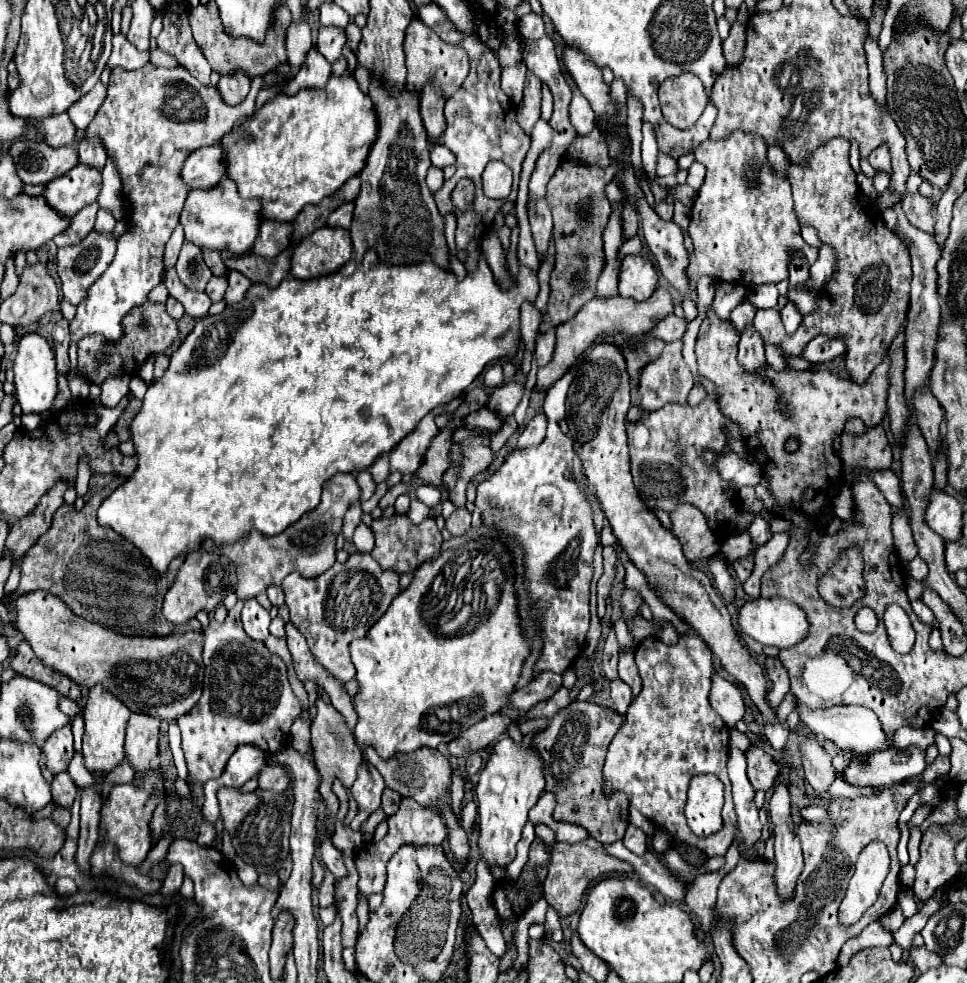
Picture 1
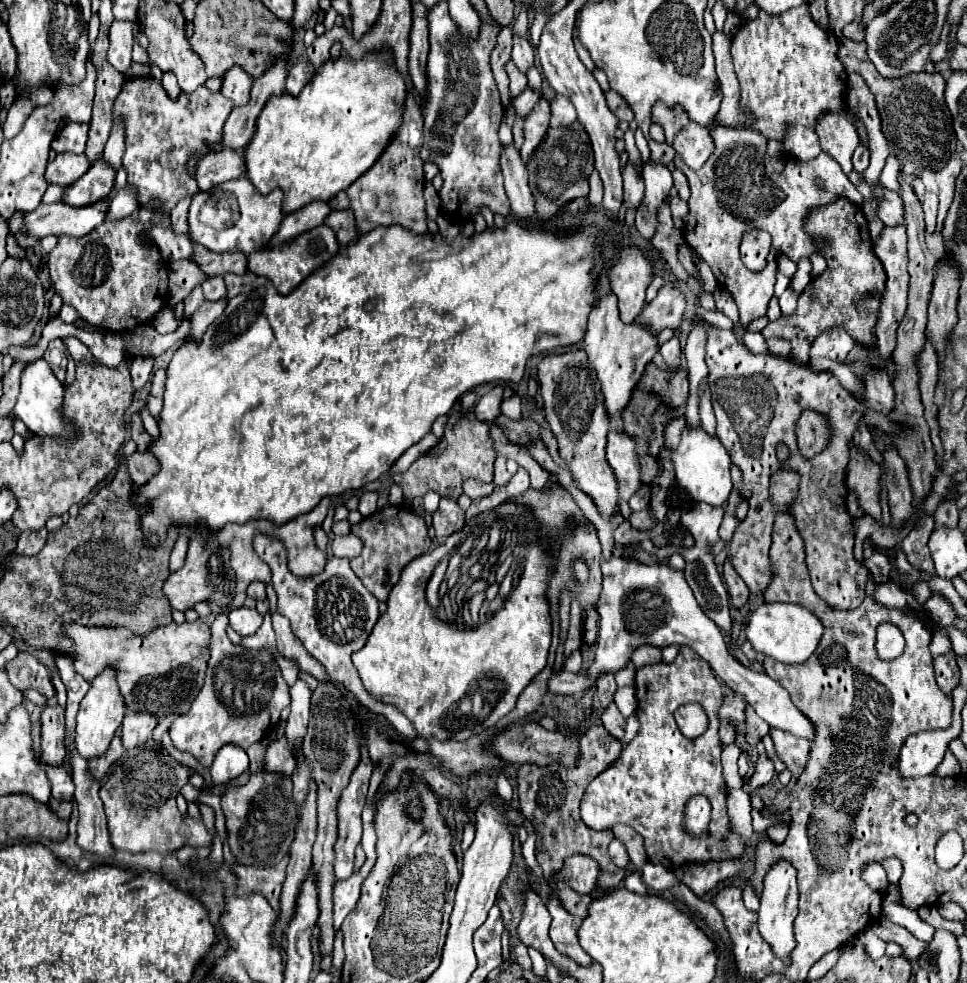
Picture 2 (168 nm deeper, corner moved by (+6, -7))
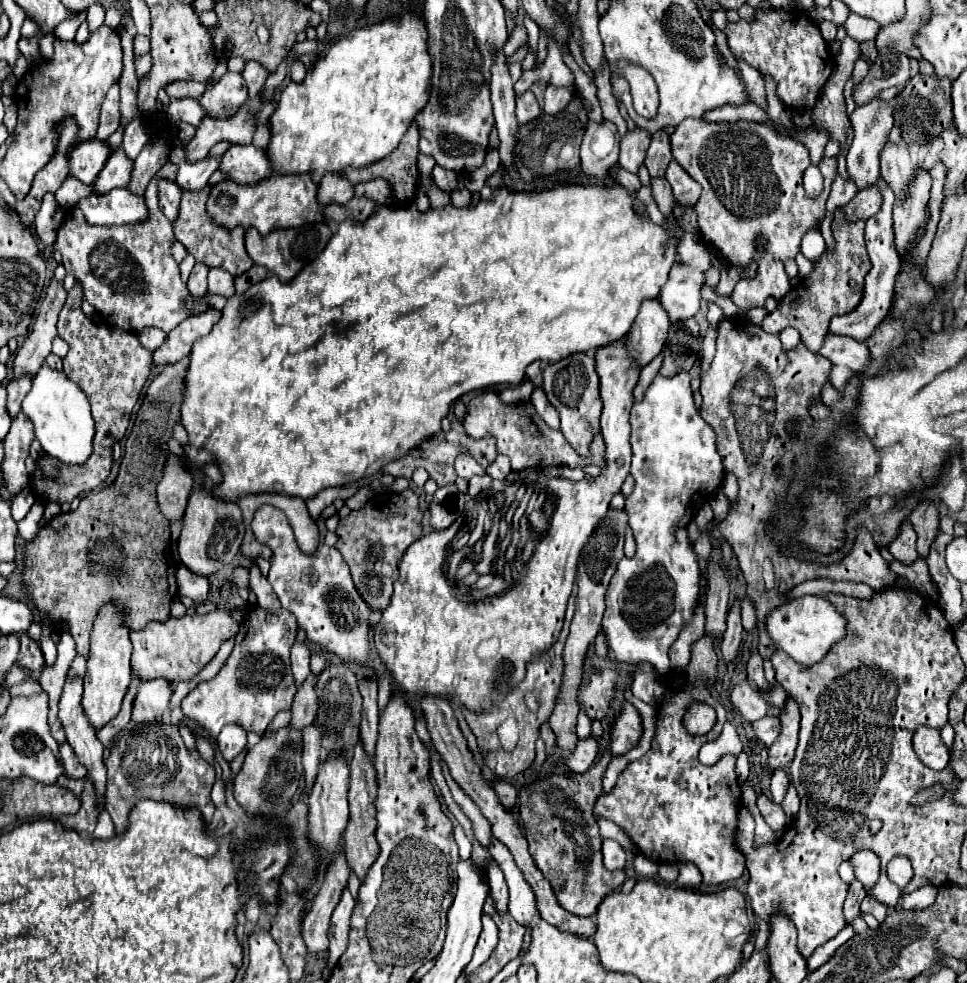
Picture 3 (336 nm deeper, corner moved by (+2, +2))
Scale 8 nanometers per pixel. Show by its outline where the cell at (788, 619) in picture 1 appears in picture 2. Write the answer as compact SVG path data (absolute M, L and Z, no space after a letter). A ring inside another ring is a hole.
M762 603L752 611L746 625L746 639L752 647L768 657L782 663L802 663L806 661L822 637L822 623L808 609L794 603Z

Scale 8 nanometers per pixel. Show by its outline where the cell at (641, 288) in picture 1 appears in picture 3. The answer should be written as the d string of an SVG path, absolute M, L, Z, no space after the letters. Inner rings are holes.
M562 182L554 188L546 188L542 192L512 192L508 190L506 186L498 188L494 192L494 196L490 200L482 200L476 204L476 206L470 206L470 208L456 208L452 204L446 204L442 208L428 208L426 212L420 212L414 204L404 204L404 206L396 206L396 208L380 208L376 210L368 220L364 222L354 222L354 220L344 220L336 234L330 238L330 242L326 244L326 248L306 266L302 268L302 272L290 280L288 284L282 284L276 276L270 276L258 284L254 284L248 292L244 294L234 294L224 312L222 312L222 318L218 320L218 324L214 326L214 330L204 336L202 340L196 340L194 346L192 346L192 354L190 354L190 368L188 368L188 374L186 374L186 390L184 390L184 404L182 404L182 426L186 428L188 436L190 436L190 446L186 446L186 454L188 458L196 464L196 466L202 466L202 464L216 464L222 472L222 478L224 482L216 488L212 488L212 492L222 498L222 500L236 500L238 496L244 496L244 494L250 494L250 492L286 492L288 496L300 496L300 498L312 498L316 496L318 492L326 490L326 488L340 488L340 486L346 486L346 484L352 484L352 482L358 482L362 480L364 476L372 476L376 474L384 464L392 462L392 460L398 460L402 456L406 456L412 448L416 448L418 444L422 444L424 440L428 440L430 436L438 434L442 428L442 418L448 414L450 410L450 404L454 400L458 400L462 394L468 394L472 390L480 390L480 388L488 388L488 386L494 386L494 384L510 384L510 386L518 386L522 380L524 380L524 370L528 364L540 360L540 362L558 362L562 360L564 356L570 356L570 354L576 354L576 352L596 352L598 348L604 348L608 344L614 344L618 340L622 340L628 332L630 332L630 326L634 322L634 316L638 314L638 308L642 304L642 300L646 298L658 298L662 286L666 284L668 280L668 272L670 268L674 266L676 262L676 254L678 254L678 244L680 244L680 234L678 230L672 230L668 226L660 226L660 224L654 224L648 216L646 210L636 210L634 206L634 198L632 194L624 188L624 186L592 186L592 184L576 184L576 182Z

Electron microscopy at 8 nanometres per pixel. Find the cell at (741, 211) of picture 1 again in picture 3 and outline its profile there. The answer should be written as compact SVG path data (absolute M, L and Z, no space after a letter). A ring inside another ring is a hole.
M684 120L672 134L672 156L702 186L702 196L696 204L702 238L716 246L730 266L758 264L756 278L740 280L730 296L742 308L742 316L750 308L764 306L770 296L782 300L790 290L784 260L800 252L800 240L806 230L818 226L824 218L826 198L836 176L836 158L821 160L824 190L820 196L808 198L802 186L804 170L810 166L808 150L782 136L772 122L708 124L704 120ZM760 240L764 242L764 252L756 250Z

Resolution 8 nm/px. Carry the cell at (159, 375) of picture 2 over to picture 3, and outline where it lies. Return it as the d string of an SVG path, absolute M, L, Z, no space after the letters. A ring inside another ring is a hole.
M190 356L182 358L178 364L164 368L148 386L144 402L140 406L138 418L134 422L132 434L126 440L126 454L122 460L120 474L114 484L104 490L88 492L78 510L60 514L50 520L38 534L34 542L28 544L28 556L24 566L24 584L36 602L36 608L42 614L50 614L54 628L62 628L62 622L70 624L70 632L76 640L76 650L82 656L88 656L90 648L90 628L98 608L106 602L116 602L124 606L128 614L130 630L142 630L148 622L164 622L170 616L170 602L178 594L176 586L176 562L170 552L170 522L158 512L156 504L156 484L162 478L162 466L168 456L168 440L176 424L180 424L180 404L184 392L186 366Z

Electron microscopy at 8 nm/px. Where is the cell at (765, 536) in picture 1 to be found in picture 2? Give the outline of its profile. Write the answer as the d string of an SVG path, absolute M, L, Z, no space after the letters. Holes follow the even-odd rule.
M726 557L726 561L724 561L724 583L726 583L726 589L728 589L730 597L732 597L732 605L742 607L748 601L750 591L748 591L746 583L742 581L742 577L738 577L738 573L734 573L734 571L736 569L734 569L732 561L730 561L730 557Z

